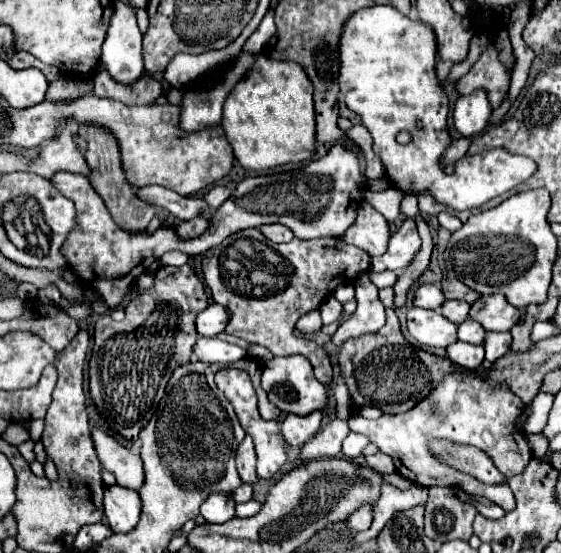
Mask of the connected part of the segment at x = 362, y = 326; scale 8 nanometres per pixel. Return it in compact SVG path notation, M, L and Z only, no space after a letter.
M364 273L356 281L356 301L358 307L350 321L342 323L338 331L332 335L332 343L340 349L344 341L366 335L366 333L376 333L384 325L384 305L378 299L378 289L370 283L368 273Z

